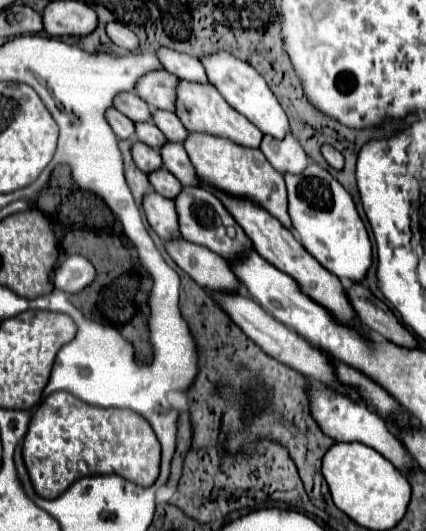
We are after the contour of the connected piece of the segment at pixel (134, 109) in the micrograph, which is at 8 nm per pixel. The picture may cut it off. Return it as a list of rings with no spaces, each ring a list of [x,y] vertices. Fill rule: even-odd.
[[[121,92],[115,96],[113,106],[125,114],[127,118],[131,118],[133,122],[147,122],[149,120],[149,104],[143,102],[137,94],[133,92]]]

